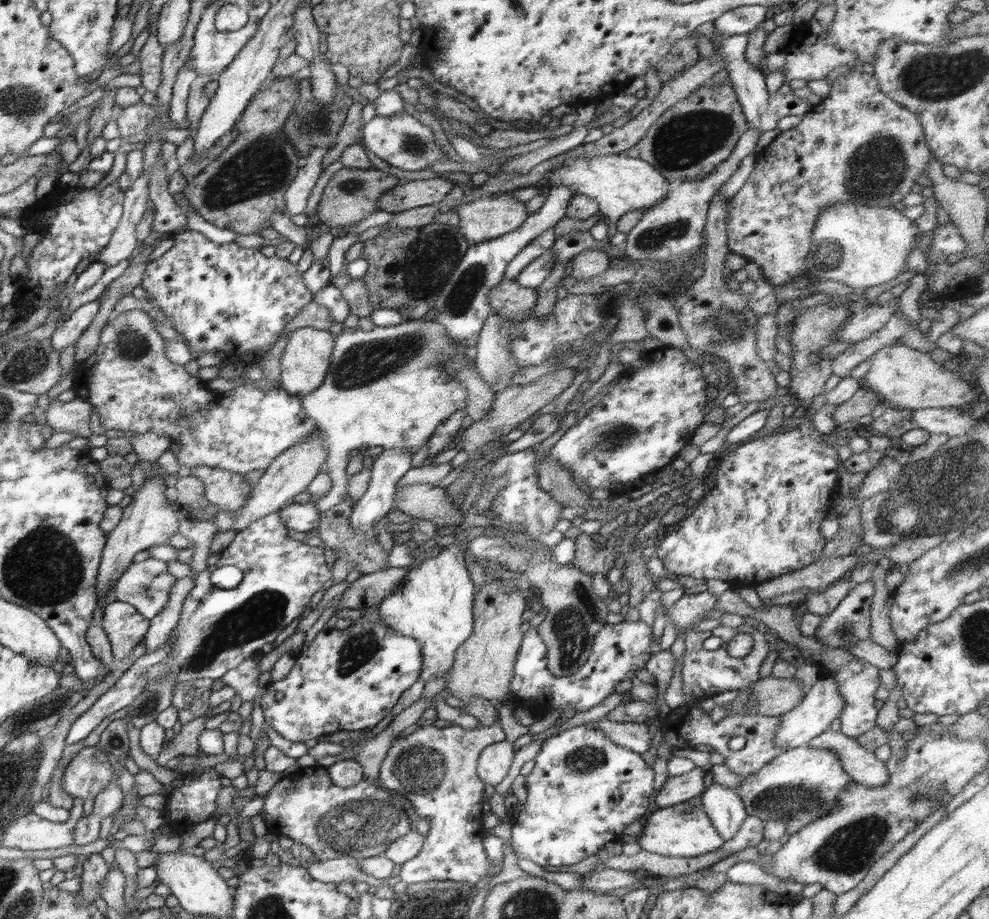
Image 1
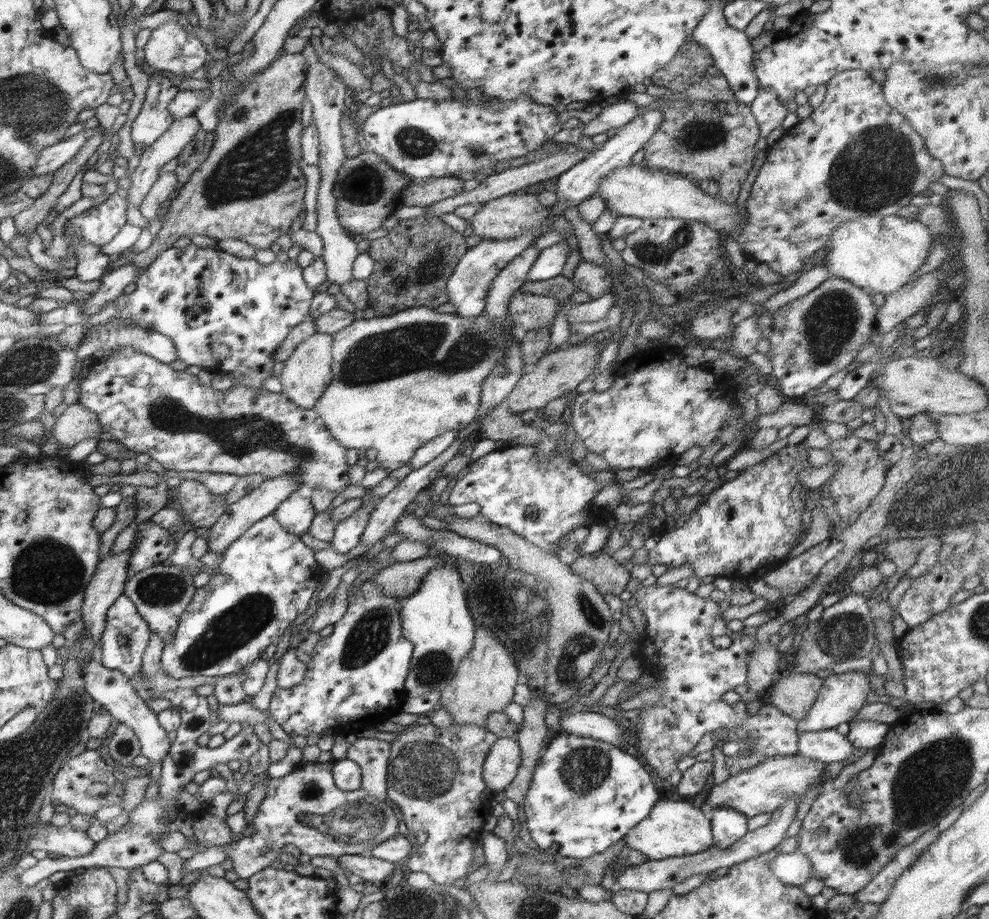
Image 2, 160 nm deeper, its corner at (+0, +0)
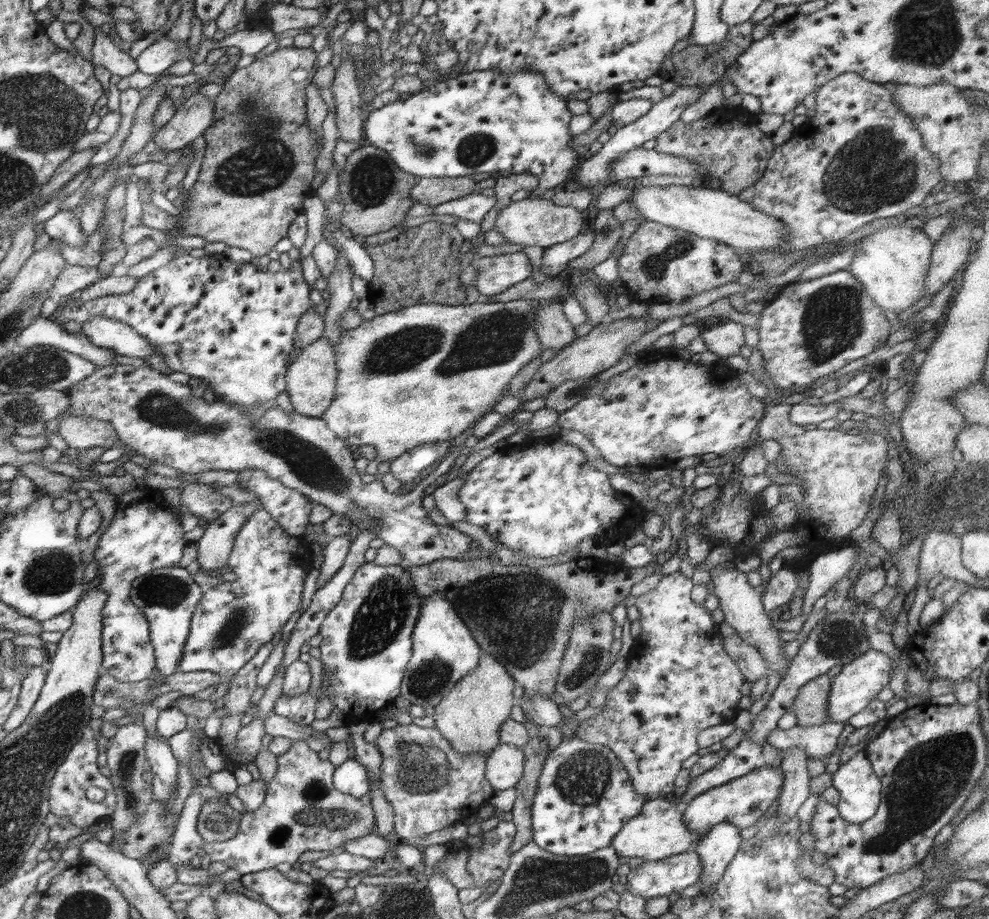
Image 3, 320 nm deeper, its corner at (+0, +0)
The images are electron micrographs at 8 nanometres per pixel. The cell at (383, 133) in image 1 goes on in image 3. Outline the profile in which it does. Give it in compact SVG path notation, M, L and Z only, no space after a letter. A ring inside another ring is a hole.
M479 70L469 73L460 72L458 77L444 77L441 80L437 80L436 84L422 89L420 92L411 95L404 101L398 100L392 102L392 104L382 106L380 110L375 109L369 114L364 123L364 144L381 148L382 153L388 153L404 172L419 177L437 179L472 177L472 174L479 172L489 172L492 174L500 170L512 170L513 173L525 172L534 174L534 176L538 177L539 185L537 189L530 191L527 198L543 198L544 196L548 197L553 193L554 188L556 188L558 184L562 184L566 178L572 176L582 160L581 156L577 153L578 149L568 145L568 142L570 142L573 137L572 134L570 134L569 126L572 116L573 114L568 110L565 98L551 91L543 74L534 71L516 71L508 75L499 70Z

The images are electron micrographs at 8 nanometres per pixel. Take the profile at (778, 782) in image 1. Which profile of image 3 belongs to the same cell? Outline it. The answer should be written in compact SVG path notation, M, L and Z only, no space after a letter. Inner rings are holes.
M764 764L738 779L716 786L687 802L684 823L694 835L702 837L720 823L732 823L740 831L754 827L776 802L777 796L782 792L782 785L784 785L784 775L781 767L774 768Z

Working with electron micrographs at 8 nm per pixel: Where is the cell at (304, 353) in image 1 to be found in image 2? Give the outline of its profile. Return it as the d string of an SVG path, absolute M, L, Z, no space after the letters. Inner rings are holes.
M316 332L300 342L292 356L284 361L284 369L279 378L282 382L284 395L290 398L296 406L308 410L313 409L317 400L324 395L326 388L332 383L332 344L332 335Z

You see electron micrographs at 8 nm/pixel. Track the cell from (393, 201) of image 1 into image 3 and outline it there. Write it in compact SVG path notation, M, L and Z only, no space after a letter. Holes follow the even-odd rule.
M421 177L411 188L411 197L415 202L420 201L433 207L472 194L476 184L478 183L473 177L442 179Z

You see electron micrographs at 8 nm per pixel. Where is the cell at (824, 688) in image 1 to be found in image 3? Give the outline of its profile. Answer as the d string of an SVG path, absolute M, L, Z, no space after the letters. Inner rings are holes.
M874 649L864 651L850 663L845 664L840 673L831 678L828 712L832 719L829 721L846 722L851 716L862 712L877 698L878 692L889 685L892 675L892 657L886 652Z

